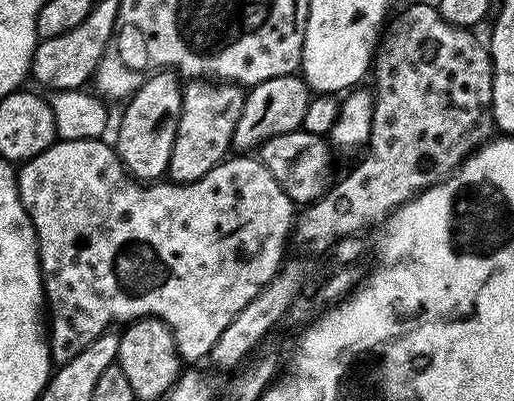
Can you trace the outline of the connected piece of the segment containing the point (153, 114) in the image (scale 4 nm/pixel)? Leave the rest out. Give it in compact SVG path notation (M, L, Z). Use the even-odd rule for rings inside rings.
M159 71L150 74L144 84L125 102L126 110L118 121L116 148L122 166L134 180L154 183L167 176L176 139L178 116L182 110L183 88L183 82L173 72Z

